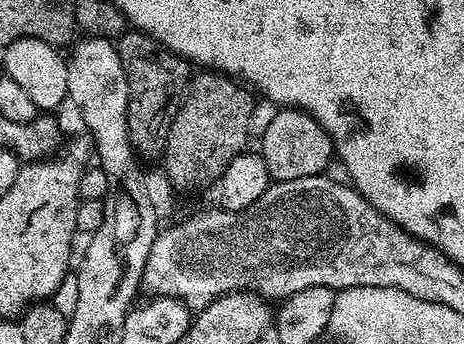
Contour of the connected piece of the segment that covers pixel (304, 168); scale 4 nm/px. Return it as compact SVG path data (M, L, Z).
M297 107L277 110L274 121L270 121L266 133L259 136L258 143L258 153L266 161L269 180L278 183L325 174L329 170L327 167L334 163L332 139L326 129L318 125L314 116L298 110Z

